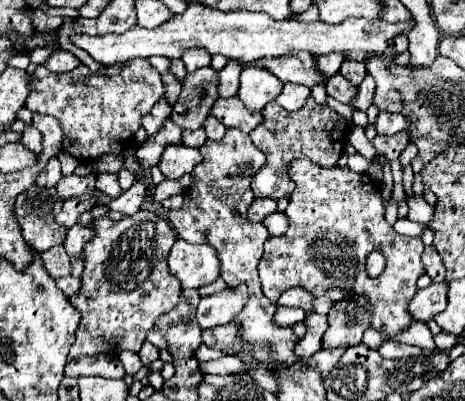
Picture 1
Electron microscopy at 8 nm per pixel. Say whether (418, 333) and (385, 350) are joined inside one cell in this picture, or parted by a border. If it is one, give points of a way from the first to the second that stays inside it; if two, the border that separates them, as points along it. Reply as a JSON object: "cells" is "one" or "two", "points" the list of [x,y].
{"cells":"two","points":[[393,339],[403,344],[418,346],[420,347],[420,349],[422,349],[423,352]]}

